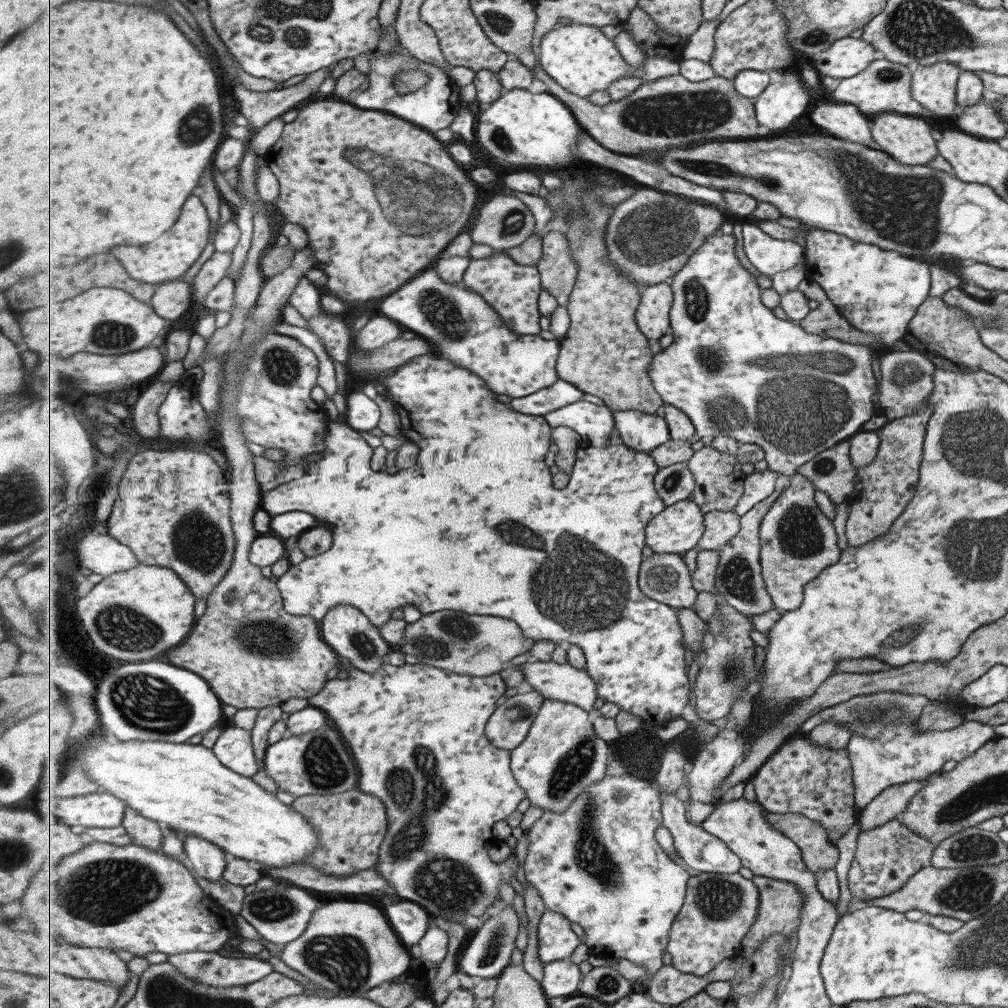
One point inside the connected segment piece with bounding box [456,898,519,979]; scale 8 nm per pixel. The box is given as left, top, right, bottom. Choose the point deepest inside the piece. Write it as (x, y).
(488, 955)

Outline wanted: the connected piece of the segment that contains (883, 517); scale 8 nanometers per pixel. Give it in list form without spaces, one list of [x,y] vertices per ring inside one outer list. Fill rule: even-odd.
[[[926,401],[919,411],[897,419],[890,419],[879,430],[878,454],[870,464],[855,468],[853,488],[845,502],[848,504],[844,535],[849,547],[861,547],[867,541],[887,532],[891,522],[903,512],[911,501],[918,482],[918,466],[922,455],[922,442],[932,404]]]

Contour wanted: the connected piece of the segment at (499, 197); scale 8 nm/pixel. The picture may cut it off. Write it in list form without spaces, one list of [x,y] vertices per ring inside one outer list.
[[[497,194],[481,206],[471,236],[477,244],[486,244],[494,249],[507,250],[521,246],[535,232],[537,220],[527,204],[515,195]]]

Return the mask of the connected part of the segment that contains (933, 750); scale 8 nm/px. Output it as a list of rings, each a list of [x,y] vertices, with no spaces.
[[[900,710],[900,718],[888,724],[876,738],[868,738],[862,734],[850,736],[846,744],[847,753],[853,764],[854,798],[857,807],[870,804],[884,788],[895,783],[925,779],[949,760],[959,761],[975,751],[992,738],[997,737],[991,725],[964,721],[960,725],[943,731],[925,731],[919,733],[916,728],[917,718],[910,720],[906,712]]]

